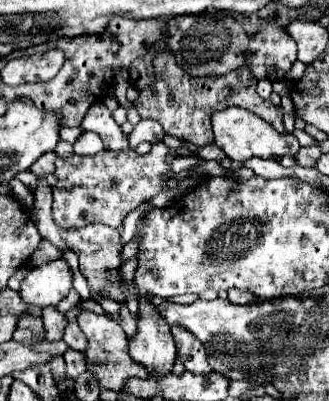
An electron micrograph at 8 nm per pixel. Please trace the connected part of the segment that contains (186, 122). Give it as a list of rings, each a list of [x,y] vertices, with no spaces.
[[[159,52],[155,56],[155,74],[157,80],[149,88],[139,92],[139,98],[133,102],[141,118],[153,118],[157,120],[165,134],[183,138],[195,146],[207,146],[213,144],[213,128],[211,128],[211,116],[219,110],[225,110],[229,106],[241,106],[257,116],[261,116],[265,122],[269,122],[277,132],[285,134],[283,126],[283,110],[279,106],[273,106],[271,100],[263,100],[255,90],[255,80],[249,76],[249,70],[245,66],[235,68],[233,72],[225,76],[203,76],[193,78],[189,74],[181,74],[179,66],[173,60],[171,52]]]

